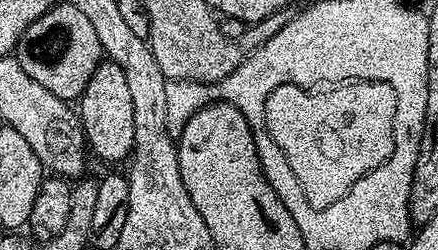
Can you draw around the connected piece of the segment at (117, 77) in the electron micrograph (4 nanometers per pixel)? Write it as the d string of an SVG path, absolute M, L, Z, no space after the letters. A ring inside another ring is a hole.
M104 59L97 70L93 70L93 78L89 78L89 86L79 95L77 115L83 126L83 137L87 139L87 147L92 157L100 156L115 166L118 160L126 161L135 151L135 135L133 134L133 98L129 94L129 86L121 66L112 60Z

